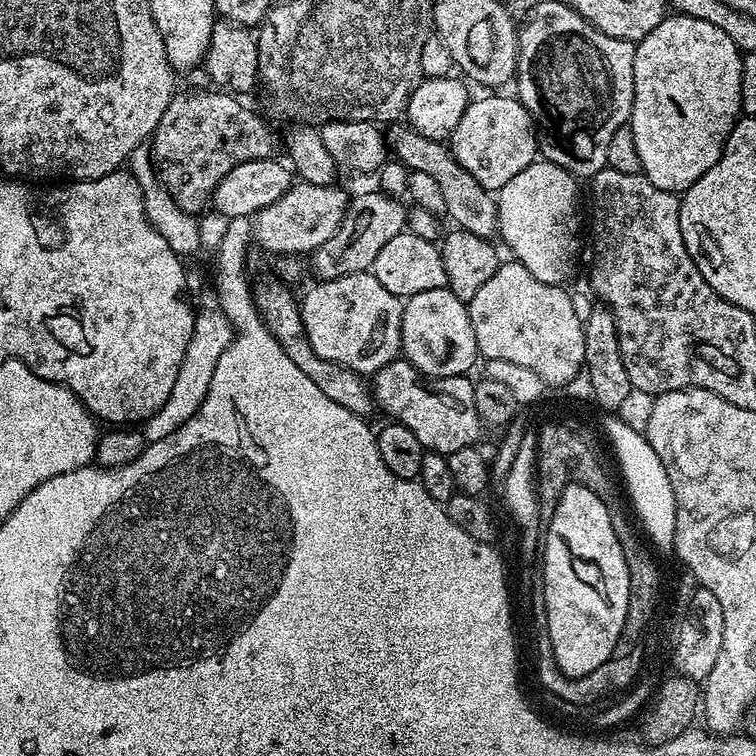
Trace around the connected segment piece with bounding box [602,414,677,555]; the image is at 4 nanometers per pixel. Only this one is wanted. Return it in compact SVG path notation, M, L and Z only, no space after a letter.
M606 414L602 430L622 474L632 506L646 532L645 537L659 554L671 555L676 541L677 502L665 464L650 446L647 437L616 414Z

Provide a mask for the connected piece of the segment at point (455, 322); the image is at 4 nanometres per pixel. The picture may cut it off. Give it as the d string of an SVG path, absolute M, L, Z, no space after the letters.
M435 288L434 290L422 290L422 294L414 294L407 297L403 301L404 309L402 310L402 326L400 327L400 351L403 359L410 361L415 368L418 369L426 377L433 376L462 376L471 373L471 368L478 361L478 349L476 347L476 339L474 338L474 326L470 322L470 314L468 313L468 305L465 301L458 299L449 288Z

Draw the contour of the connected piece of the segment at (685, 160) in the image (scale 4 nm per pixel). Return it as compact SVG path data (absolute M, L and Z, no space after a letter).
M679 14L665 15L662 23L654 26L654 30L636 45L630 127L638 150L640 171L654 182L654 186L683 194L710 170L710 166L714 166L714 162L718 162L718 158L722 158L728 136L742 112L741 59L740 47L726 30L718 30L714 22Z

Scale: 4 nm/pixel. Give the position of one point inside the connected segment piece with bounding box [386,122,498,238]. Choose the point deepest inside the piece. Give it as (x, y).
(472, 207)

